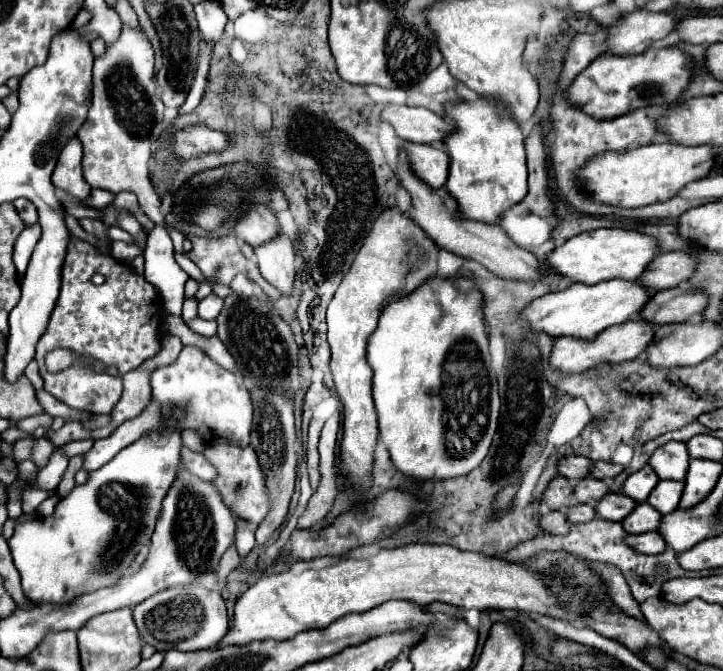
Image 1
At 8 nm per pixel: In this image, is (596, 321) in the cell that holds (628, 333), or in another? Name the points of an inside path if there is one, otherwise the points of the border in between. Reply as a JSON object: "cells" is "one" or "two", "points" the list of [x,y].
{"cells":"two","points":[[574,337],[581,340],[595,338],[597,334],[603,333],[603,330],[609,329],[611,326],[623,325],[623,322],[639,318]]}

